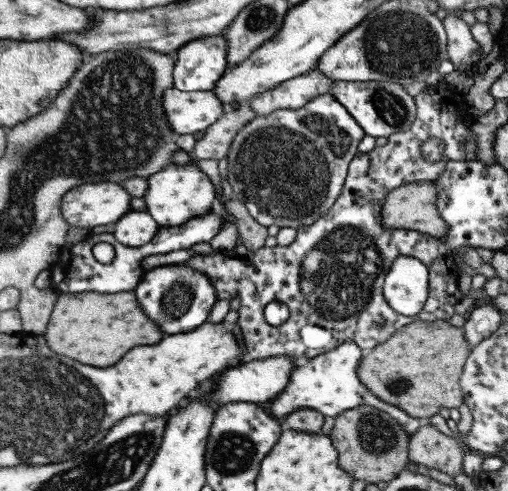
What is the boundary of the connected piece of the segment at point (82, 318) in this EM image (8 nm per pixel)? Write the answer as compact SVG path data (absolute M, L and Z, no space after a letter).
M83 292L83 294L55 294L61 296L55 304L51 314L45 338L51 350L71 356L81 364L105 368L123 358L127 350L133 346L151 346L163 340L163 332L159 326L137 306L135 292L119 292L119 294L97 294L97 292Z

